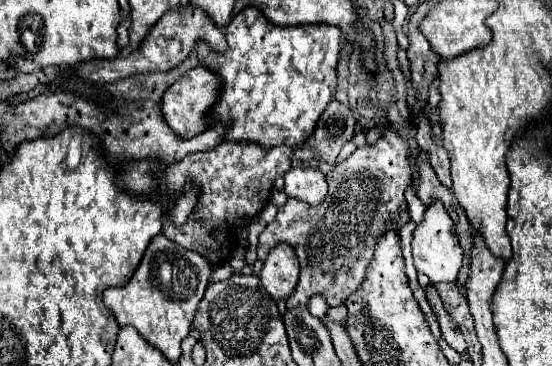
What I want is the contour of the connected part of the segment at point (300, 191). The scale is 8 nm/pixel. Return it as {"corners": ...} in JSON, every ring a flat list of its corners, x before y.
{"corners":[[312,167,290,169,284,175,284,181,286,181,284,185,286,195,300,199,308,205,320,205,326,197,326,179,318,169,312,169]]}

